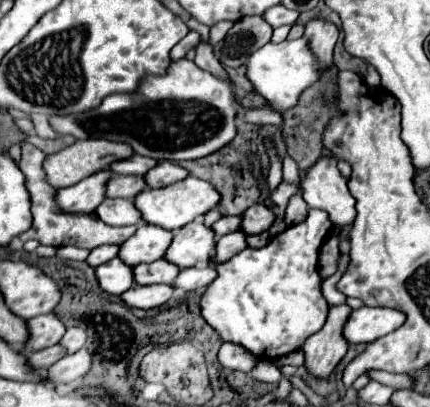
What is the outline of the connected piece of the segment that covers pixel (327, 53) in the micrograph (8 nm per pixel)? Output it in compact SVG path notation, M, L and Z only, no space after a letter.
M313 17L305 25L305 37L313 49L313 53L319 57L319 61L333 65L333 47L339 37L339 29L335 23L325 21L321 17Z

